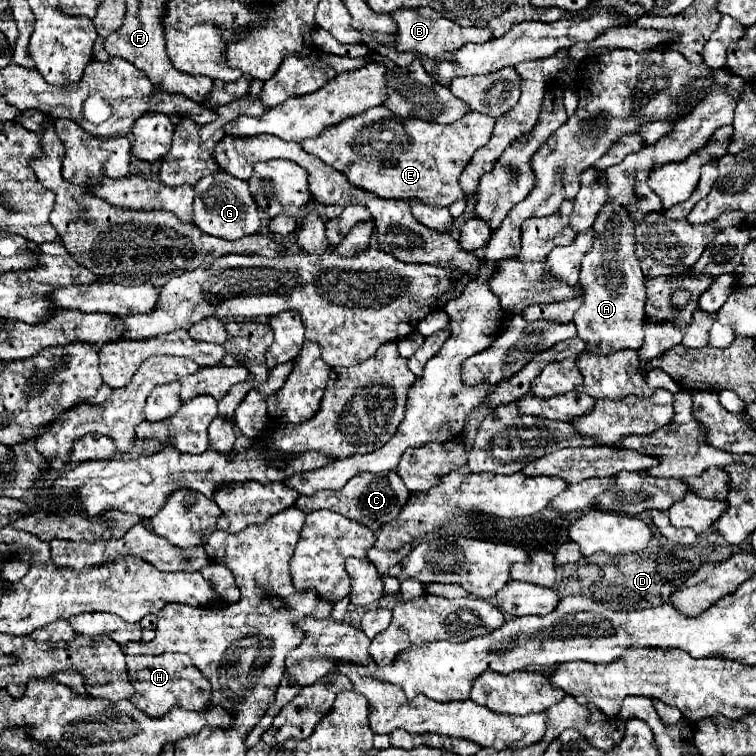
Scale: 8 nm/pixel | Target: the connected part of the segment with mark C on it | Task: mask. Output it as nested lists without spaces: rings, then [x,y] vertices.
[[[362,472],[362,474],[354,476],[354,478],[350,478],[342,490],[320,490],[320,492],[316,492],[312,496],[300,496],[296,506],[304,514],[310,514],[314,510],[326,508],[326,510],[338,512],[342,516],[350,516],[352,520],[362,522],[364,526],[376,530],[380,524],[396,518],[396,512],[400,512],[400,508],[408,500],[408,496],[410,496],[410,490],[404,486],[402,478],[396,472],[386,472],[386,474]]]

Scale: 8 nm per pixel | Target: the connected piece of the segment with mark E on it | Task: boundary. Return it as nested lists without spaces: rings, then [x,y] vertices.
[[[376,106],[324,128],[316,138],[300,146],[318,156],[324,164],[342,172],[354,186],[384,198],[416,196],[432,206],[450,206],[466,198],[460,186],[460,174],[468,166],[472,152],[488,142],[494,118],[478,112],[466,112],[452,124],[432,124],[418,118],[402,118],[388,108]]]

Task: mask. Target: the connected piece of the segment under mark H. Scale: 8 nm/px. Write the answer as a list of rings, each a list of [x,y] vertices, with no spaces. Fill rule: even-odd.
[[[184,654],[126,656],[126,666],[130,682],[136,688],[130,702],[152,718],[164,716],[174,706],[194,706],[194,710],[204,710],[210,704],[212,694],[210,680]]]

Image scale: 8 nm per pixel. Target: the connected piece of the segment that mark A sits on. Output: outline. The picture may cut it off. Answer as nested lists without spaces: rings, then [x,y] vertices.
[[[724,92],[710,94],[704,98],[692,112],[682,116],[674,128],[664,134],[656,144],[642,148],[636,154],[626,156],[620,164],[608,168],[604,172],[608,202],[598,212],[592,232],[594,242],[592,248],[582,258],[580,268],[580,286],[584,290],[584,304],[574,316],[574,324],[578,328],[578,336],[588,344],[586,350],[596,354],[610,354],[614,350],[640,348],[642,320],[644,320],[644,300],[646,300],[646,284],[644,274],[640,272],[640,264],[634,254],[634,220],[628,212],[628,206],[636,204],[636,174],[650,172],[656,166],[670,162],[684,162],[692,152],[704,148],[714,134],[724,124],[732,124],[736,102]]]

